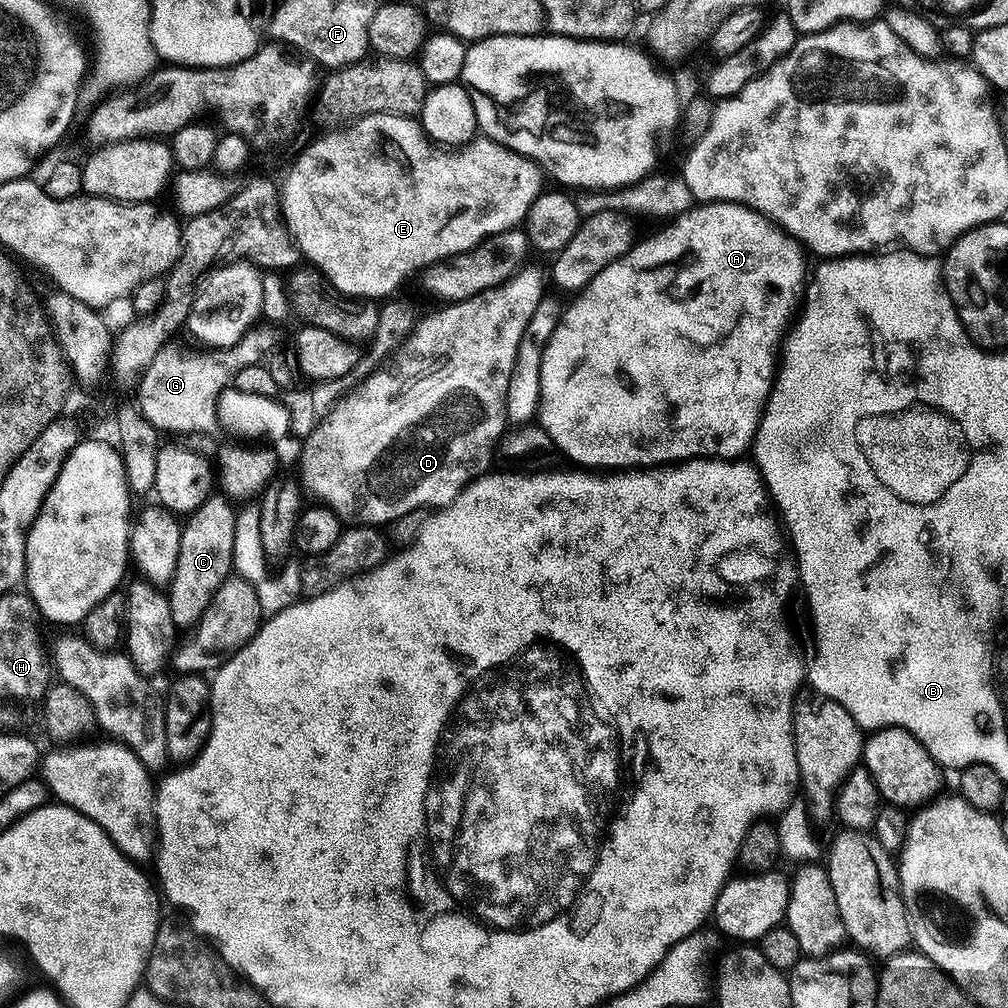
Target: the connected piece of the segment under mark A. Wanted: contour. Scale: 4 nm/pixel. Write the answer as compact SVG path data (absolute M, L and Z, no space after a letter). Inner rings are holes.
M715 200L709 204L703 202L697 203L695 206L686 209L675 217L671 222L665 223L661 232L656 232L653 236L637 239L631 250L626 254L622 254L622 258L618 258L614 262L610 262L610 266L606 266L598 274L594 274L594 278L571 297L572 305L565 307L560 316L558 326L554 329L554 334L545 344L545 350L542 354L543 367L543 397L542 411L538 416L540 427L546 430L546 434L550 434L550 438L558 445L559 455L569 456L573 460L573 465L579 466L584 470L635 470L637 468L654 468L666 464L679 464L682 460L703 460L711 458L713 460L735 460L743 457L745 453L752 447L752 439L756 437L756 431L760 426L760 420L763 419L765 411L768 407L768 399L772 393L775 378L778 373L778 357L782 352L782 345L786 340L786 333L789 331L790 325L793 323L794 317L797 315L798 309L802 304L802 297L806 292L806 282L804 279L808 276L808 264L804 261L806 248L804 244L796 240L791 233L785 231L780 225L776 224L770 217L763 216L761 212L754 211L753 208L747 208L741 204L734 202L722 202Z

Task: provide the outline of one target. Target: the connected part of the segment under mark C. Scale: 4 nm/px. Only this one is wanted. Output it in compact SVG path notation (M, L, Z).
M223 494L208 496L198 510L187 513L180 529L178 566L166 590L177 629L195 629L206 614L214 594L218 594L222 582L233 575L236 515L233 501Z

